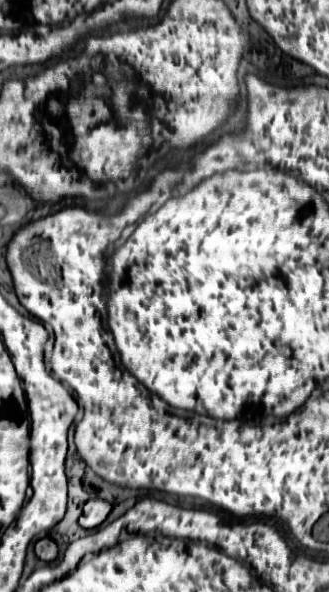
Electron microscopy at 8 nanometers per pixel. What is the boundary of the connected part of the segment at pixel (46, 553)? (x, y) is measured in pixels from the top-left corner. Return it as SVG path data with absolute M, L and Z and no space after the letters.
M41 538L35 542L35 554L43 562L53 562L57 558L57 544L51 538Z

